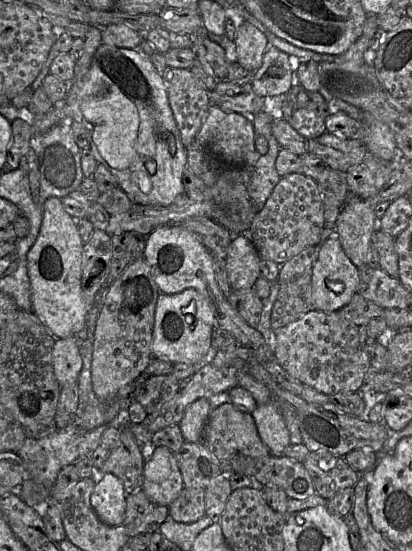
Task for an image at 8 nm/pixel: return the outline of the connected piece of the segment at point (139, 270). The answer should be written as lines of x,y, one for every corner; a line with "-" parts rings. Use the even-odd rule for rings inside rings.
144,257
131,263
109,288
96,322
91,366
92,390
99,400
109,401
115,398
122,388
145,371
154,357
152,338
156,304
160,293

